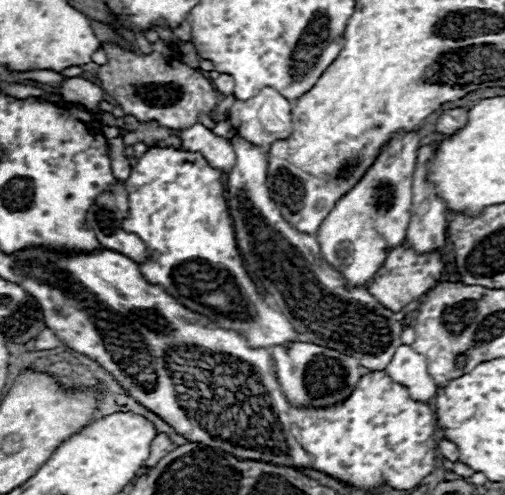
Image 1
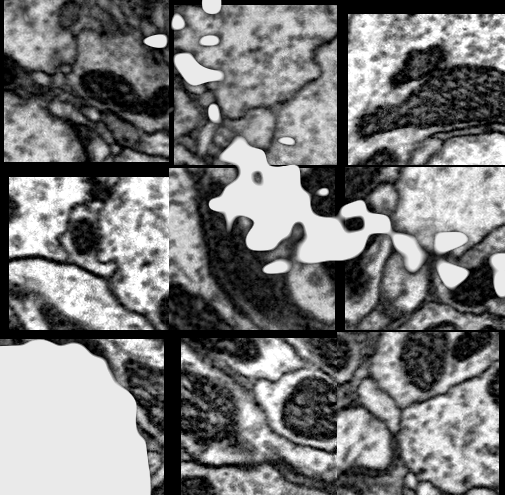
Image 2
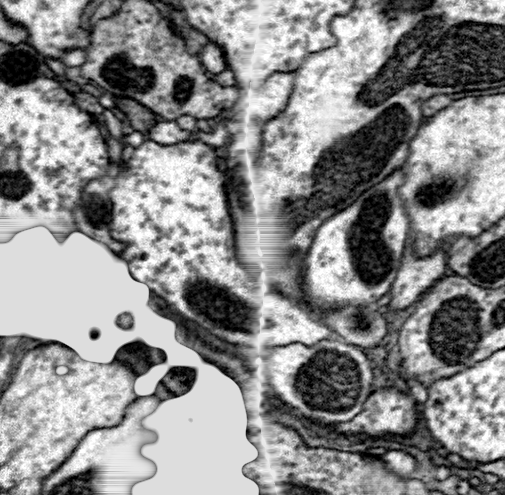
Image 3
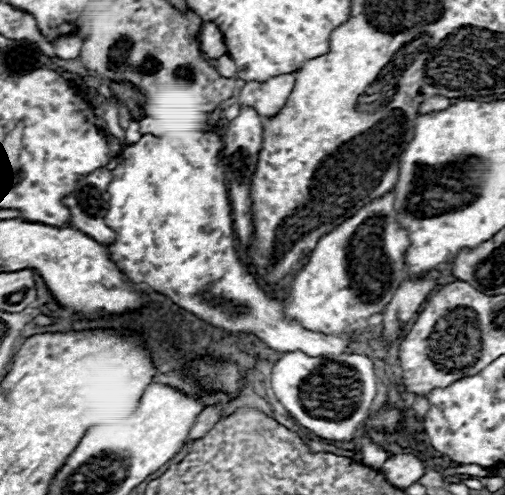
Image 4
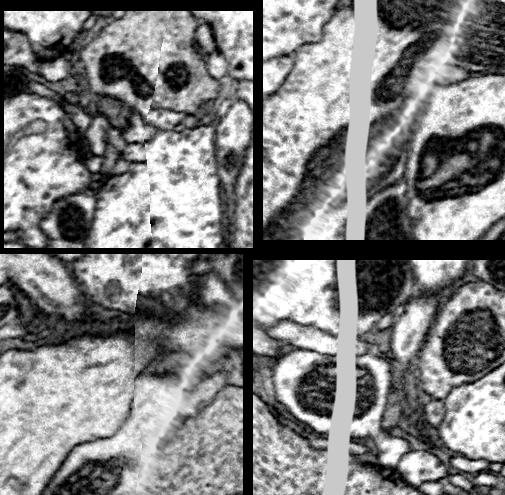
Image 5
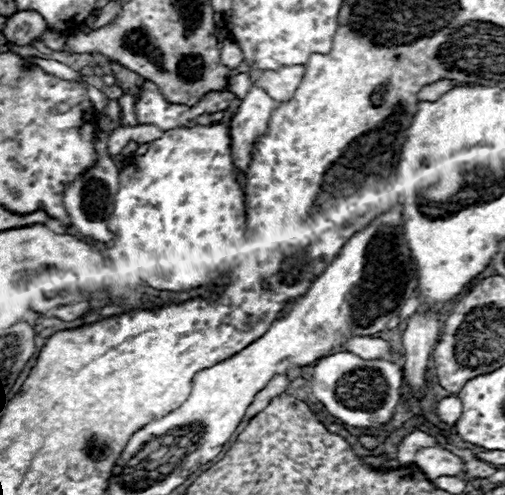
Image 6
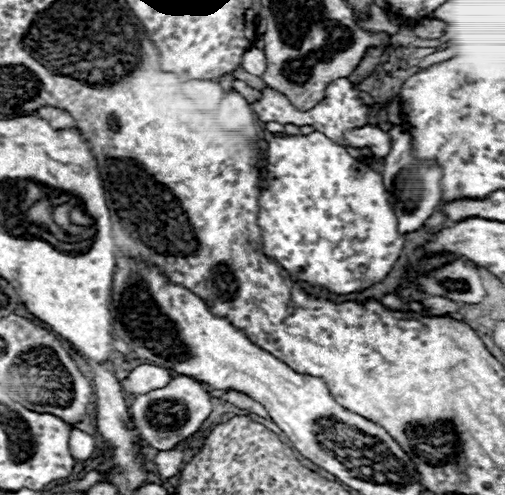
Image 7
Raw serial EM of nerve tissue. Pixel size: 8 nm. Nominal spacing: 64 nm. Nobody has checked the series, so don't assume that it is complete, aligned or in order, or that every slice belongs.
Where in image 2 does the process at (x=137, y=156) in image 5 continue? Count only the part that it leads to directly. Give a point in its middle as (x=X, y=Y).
(x=162, y=144)

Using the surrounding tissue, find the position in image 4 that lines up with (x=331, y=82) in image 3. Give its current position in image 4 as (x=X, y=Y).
(x=331, y=88)

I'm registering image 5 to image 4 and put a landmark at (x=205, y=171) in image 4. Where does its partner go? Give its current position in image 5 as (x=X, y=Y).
(x=197, y=176)

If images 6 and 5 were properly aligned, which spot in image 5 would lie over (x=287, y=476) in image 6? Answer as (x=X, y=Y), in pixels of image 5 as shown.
(x=238, y=468)

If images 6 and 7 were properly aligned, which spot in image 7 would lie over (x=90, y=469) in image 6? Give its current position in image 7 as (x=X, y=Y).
(x=445, y=467)

